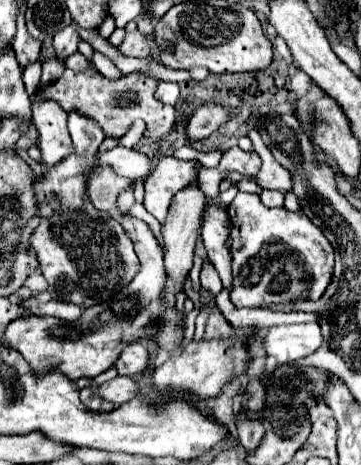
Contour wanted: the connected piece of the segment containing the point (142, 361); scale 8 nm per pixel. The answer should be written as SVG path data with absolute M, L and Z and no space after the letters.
M134 341L122 351L122 355L120 355L120 359L118 359L118 363L114 367L118 369L118 375L128 375L128 377L140 375L142 371L146 371L148 357L150 355L148 355L144 343L142 341Z

